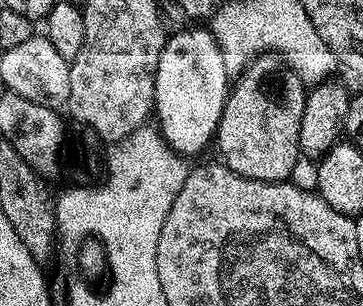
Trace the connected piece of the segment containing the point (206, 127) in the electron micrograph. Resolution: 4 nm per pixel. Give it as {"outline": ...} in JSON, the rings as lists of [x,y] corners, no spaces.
{"outline":[[[211,29],[184,30],[165,41],[156,73],[154,118],[161,138],[177,155],[196,154],[206,149],[208,142],[210,146],[229,89],[230,75],[224,54]]]}

